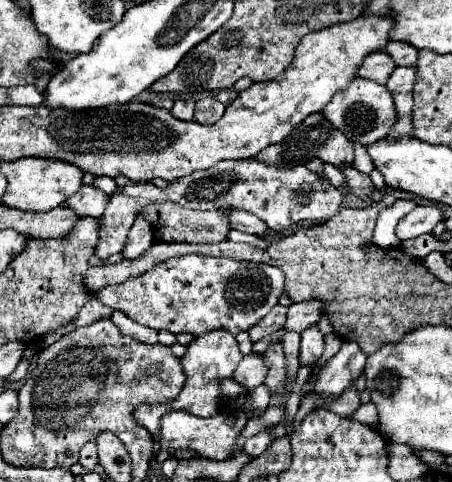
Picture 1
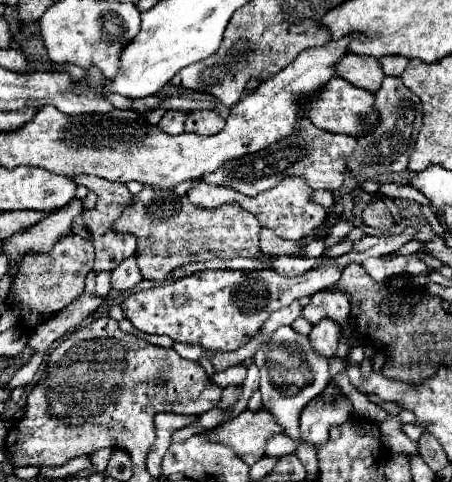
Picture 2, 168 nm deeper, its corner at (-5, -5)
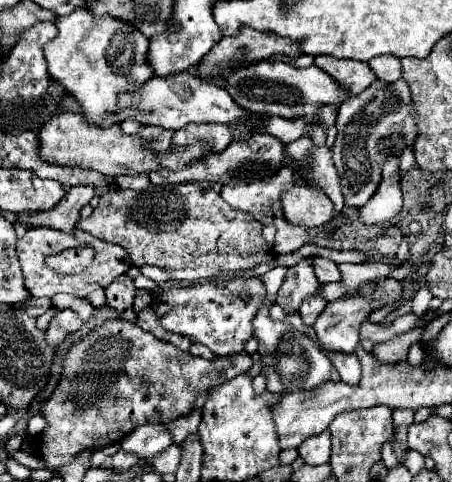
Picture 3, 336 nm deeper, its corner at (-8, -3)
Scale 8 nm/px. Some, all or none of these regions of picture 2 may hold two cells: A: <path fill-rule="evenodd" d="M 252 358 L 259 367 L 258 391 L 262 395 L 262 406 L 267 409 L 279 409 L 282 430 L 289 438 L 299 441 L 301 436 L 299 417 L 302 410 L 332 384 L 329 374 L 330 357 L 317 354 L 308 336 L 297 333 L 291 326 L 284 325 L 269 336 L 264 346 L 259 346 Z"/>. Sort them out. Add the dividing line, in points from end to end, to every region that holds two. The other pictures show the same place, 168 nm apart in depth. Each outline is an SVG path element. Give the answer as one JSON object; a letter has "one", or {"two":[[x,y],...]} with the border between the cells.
{"A":"one"}

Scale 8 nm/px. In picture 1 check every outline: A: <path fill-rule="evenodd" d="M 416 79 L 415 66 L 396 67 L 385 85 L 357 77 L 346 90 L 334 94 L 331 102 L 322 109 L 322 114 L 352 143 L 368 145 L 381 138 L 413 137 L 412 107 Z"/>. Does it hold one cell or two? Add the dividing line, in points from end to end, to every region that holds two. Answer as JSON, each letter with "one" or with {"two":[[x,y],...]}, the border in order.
{"A":{"two":[[385,85],[392,96],[396,112],[396,121],[391,126],[387,134],[388,136]]}}

